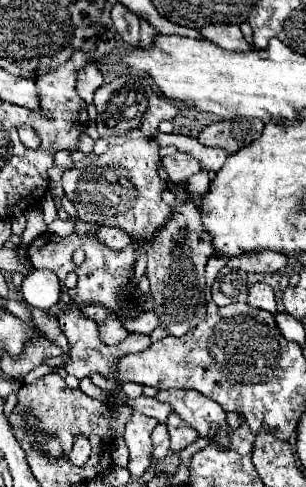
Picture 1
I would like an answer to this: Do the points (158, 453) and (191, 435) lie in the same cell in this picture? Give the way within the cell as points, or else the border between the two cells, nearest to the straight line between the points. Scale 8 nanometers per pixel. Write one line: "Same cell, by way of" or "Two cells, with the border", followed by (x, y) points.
Two cells, with the border (165, 424), (168, 428), (168, 433), (170, 436), (171, 449)

